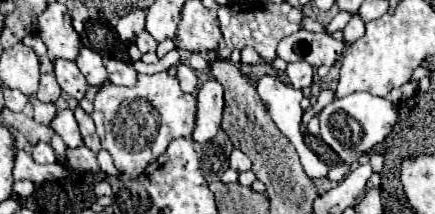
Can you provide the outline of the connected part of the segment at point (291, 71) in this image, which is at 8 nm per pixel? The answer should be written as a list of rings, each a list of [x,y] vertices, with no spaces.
[[[294,62],[294,64],[288,64],[286,74],[294,88],[308,88],[312,84],[314,68],[308,62]]]

